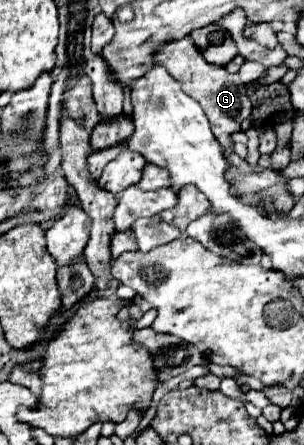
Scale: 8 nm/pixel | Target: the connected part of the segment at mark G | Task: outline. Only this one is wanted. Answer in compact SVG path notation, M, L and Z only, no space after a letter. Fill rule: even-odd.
M190 37L166 43L166 47L162 47L162 51L154 59L156 59L158 65L164 65L168 69L168 73L176 81L182 83L182 89L184 89L186 95L190 95L192 99L196 99L202 105L204 113L210 119L210 127L212 127L214 137L218 139L218 143L226 151L230 151L234 147L230 135L236 133L236 131L240 131L242 121L246 117L250 117L250 113L252 113L252 103L246 97L246 87L240 81L238 73L232 75L224 67L214 67L214 65L206 63L202 59L202 53L194 47L194 43L192 43Z

